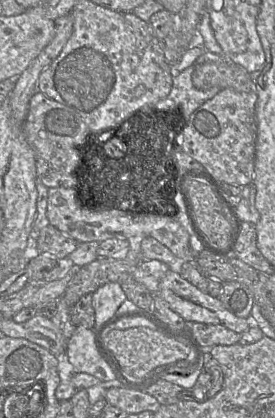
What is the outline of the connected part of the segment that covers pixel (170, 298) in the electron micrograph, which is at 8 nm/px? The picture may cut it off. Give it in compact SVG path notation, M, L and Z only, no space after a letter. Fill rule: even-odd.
M170 269L160 281L158 295L187 323L223 325L239 334L250 327L258 327L251 315L247 318L235 316L218 298L200 291Z

